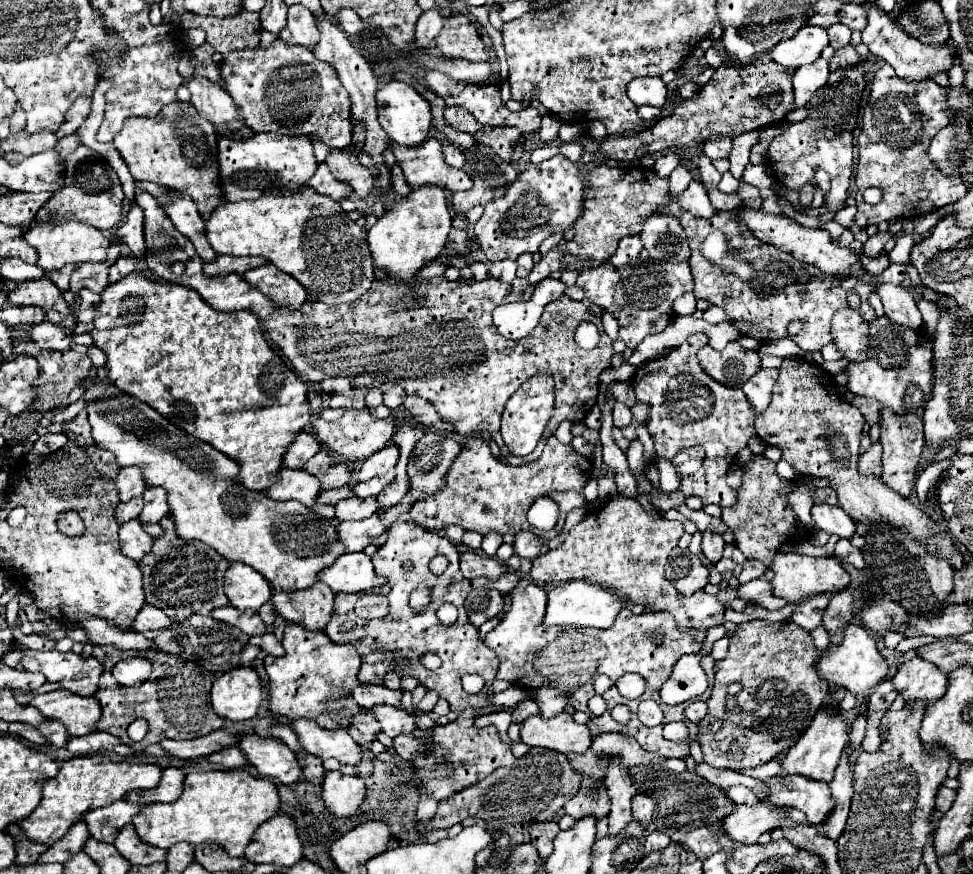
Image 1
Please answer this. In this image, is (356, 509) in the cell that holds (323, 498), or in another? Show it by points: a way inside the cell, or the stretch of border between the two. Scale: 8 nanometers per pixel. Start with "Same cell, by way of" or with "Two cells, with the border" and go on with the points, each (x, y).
Two cells, with the border (334, 506), (336, 506), (336, 504), (340, 502), (340, 500), (345, 500), (346, 498), (353, 497)

